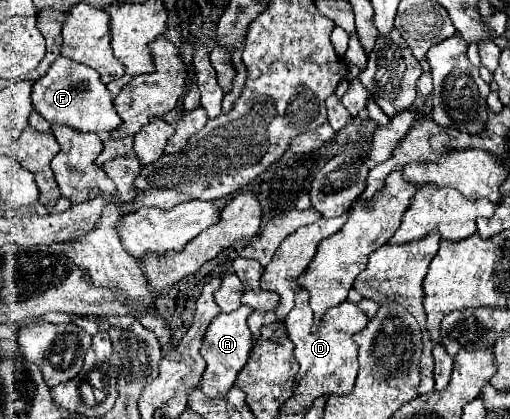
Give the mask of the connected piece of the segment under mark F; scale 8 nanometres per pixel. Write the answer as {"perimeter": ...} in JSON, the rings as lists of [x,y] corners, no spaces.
{"perimeter":[[[59,57],[49,71],[39,77],[33,85],[33,105],[39,115],[43,115],[49,123],[73,127],[79,133],[111,133],[117,125],[121,125],[121,117],[115,111],[113,97],[105,83],[99,79],[97,71],[79,65],[71,59]]]}

